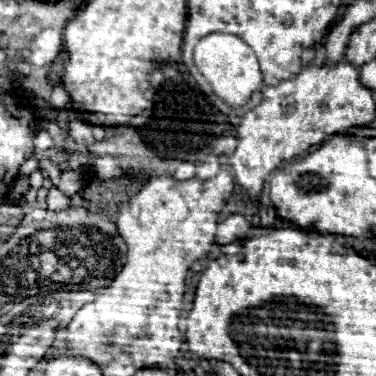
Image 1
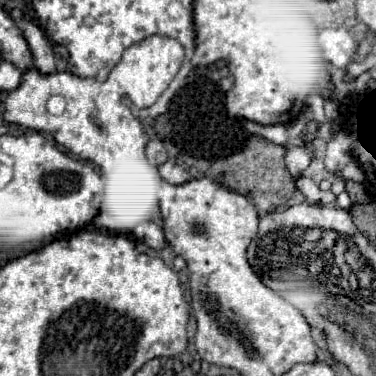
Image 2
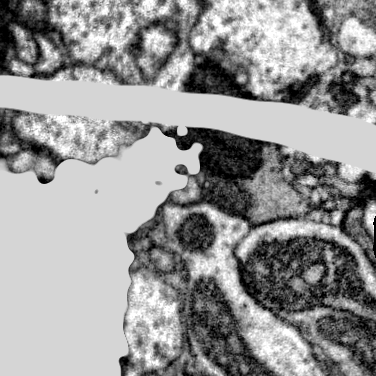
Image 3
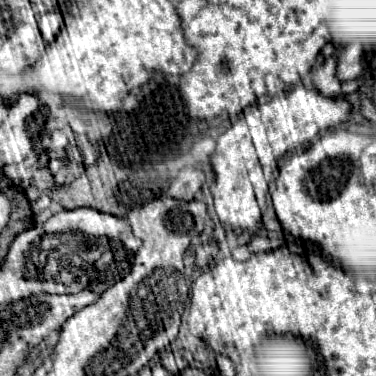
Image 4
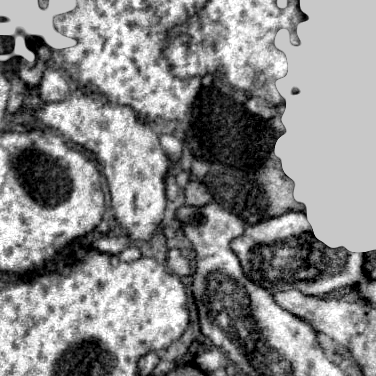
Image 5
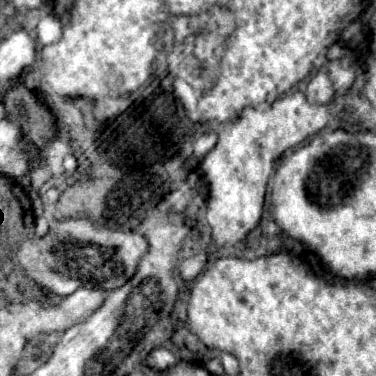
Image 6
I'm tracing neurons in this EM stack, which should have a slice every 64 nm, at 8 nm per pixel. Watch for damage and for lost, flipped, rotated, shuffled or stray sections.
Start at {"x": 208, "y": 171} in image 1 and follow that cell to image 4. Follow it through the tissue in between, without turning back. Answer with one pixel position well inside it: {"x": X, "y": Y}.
{"x": 184, "y": 187}

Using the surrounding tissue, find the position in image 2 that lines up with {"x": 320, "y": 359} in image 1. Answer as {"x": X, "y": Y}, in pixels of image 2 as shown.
{"x": 55, "y": 359}

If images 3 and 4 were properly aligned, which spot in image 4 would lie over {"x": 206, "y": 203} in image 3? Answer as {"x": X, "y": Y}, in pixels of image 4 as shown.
{"x": 167, "y": 192}

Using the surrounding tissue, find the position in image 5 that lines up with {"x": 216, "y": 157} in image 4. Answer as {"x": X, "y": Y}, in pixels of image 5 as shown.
{"x": 159, "y": 157}

